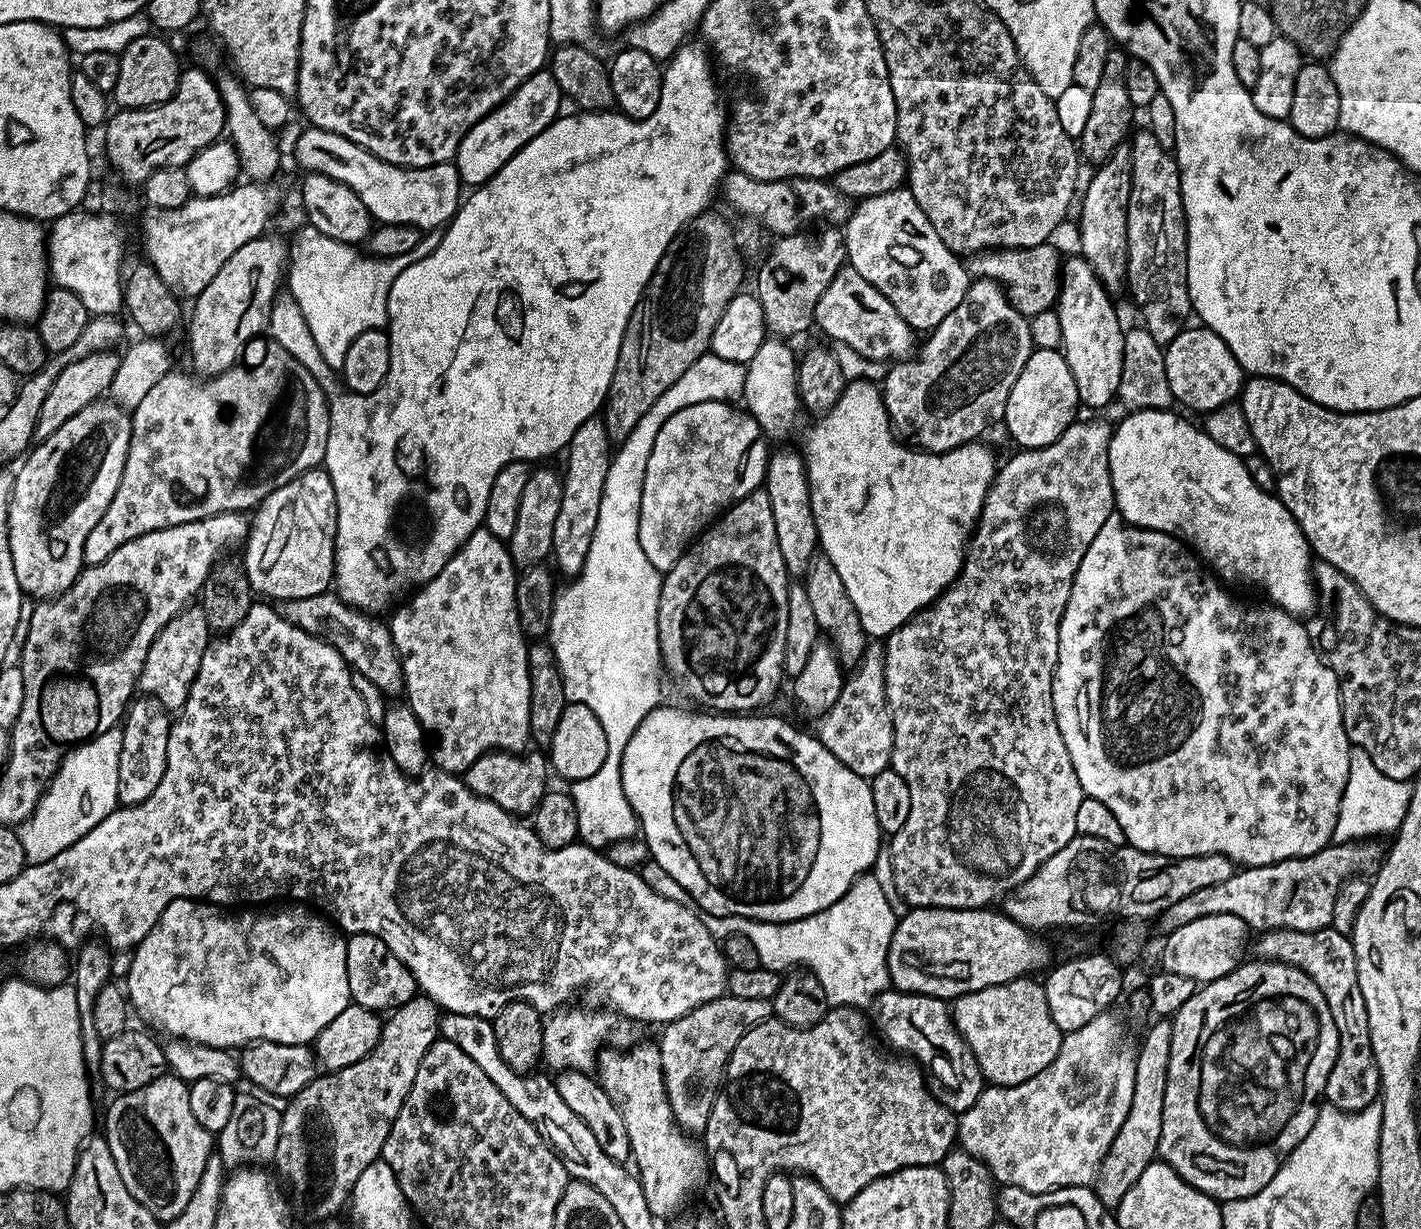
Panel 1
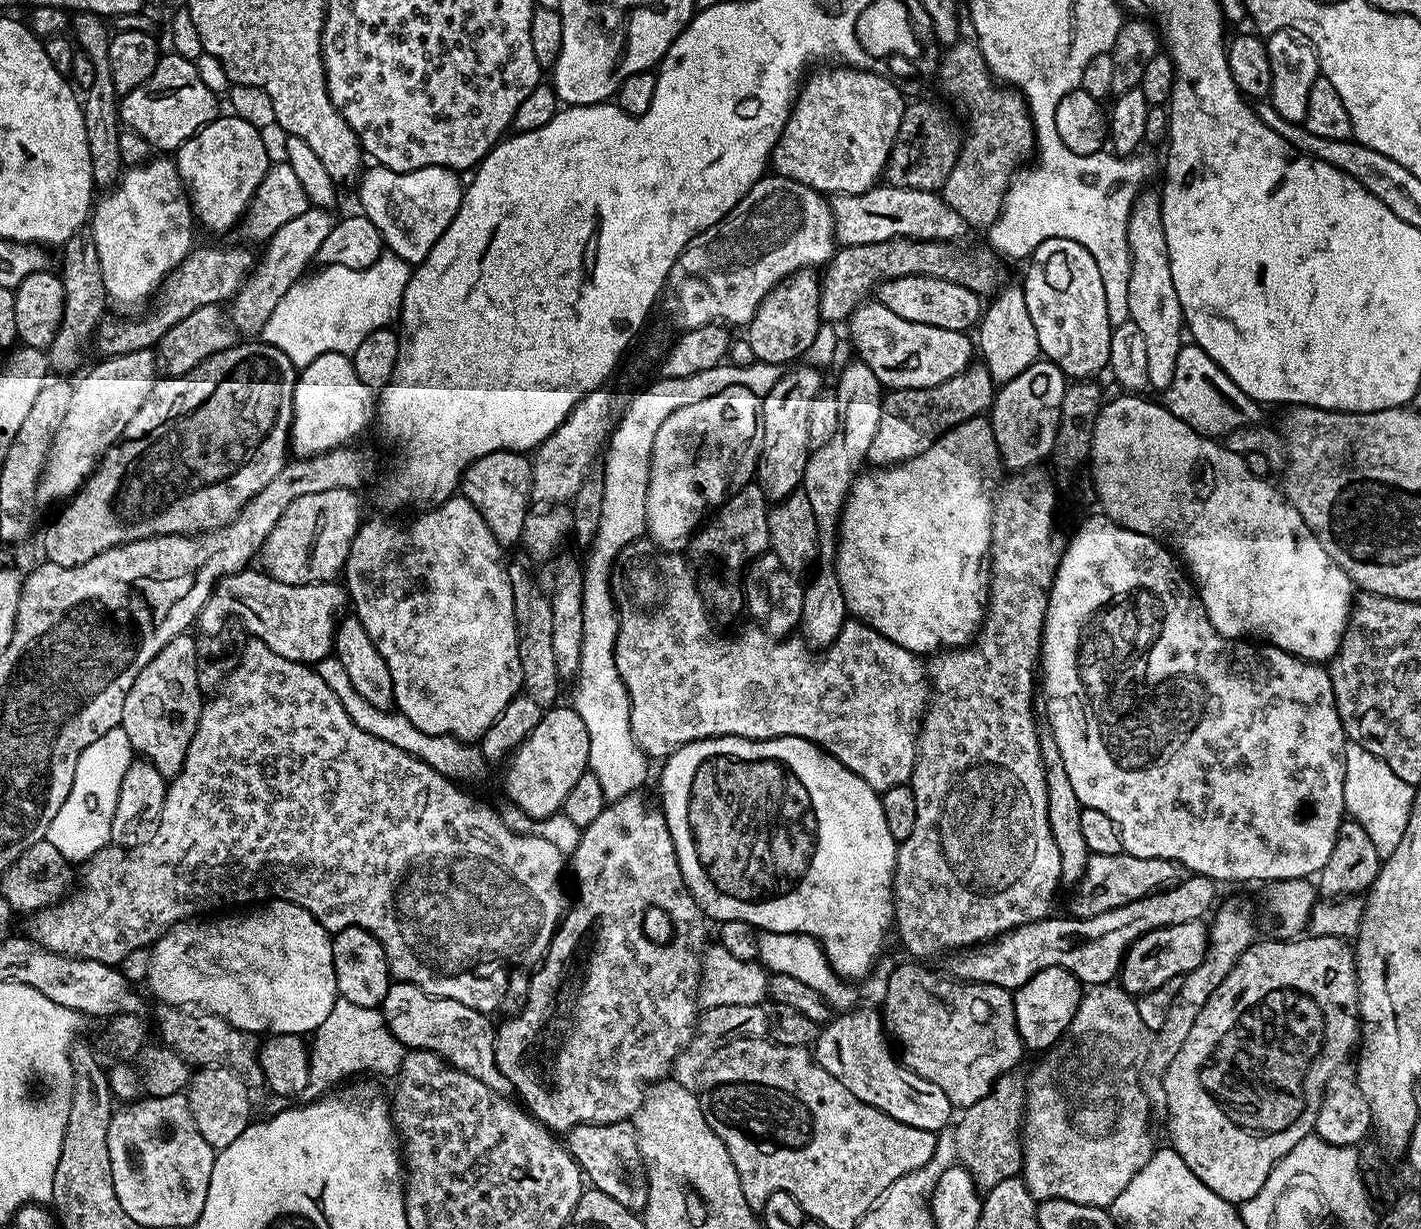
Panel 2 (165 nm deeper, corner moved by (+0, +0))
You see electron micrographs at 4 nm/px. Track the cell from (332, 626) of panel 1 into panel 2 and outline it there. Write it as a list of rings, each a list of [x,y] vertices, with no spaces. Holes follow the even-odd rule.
[[[254,569],[224,576],[216,584],[197,617],[199,631],[208,636],[221,635],[224,630],[222,622],[236,614],[253,639],[262,641],[282,658],[309,666],[327,659],[334,650],[338,619],[350,602],[347,589],[337,581],[316,584],[278,582],[267,571]]]

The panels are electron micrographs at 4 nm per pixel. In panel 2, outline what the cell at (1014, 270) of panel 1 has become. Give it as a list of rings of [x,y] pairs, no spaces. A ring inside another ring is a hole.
[[[887,240],[873,244],[850,244],[841,247],[826,264],[820,276],[819,314],[825,322],[845,321],[873,286],[887,280],[929,276],[961,285],[981,298],[991,297],[999,287],[1000,264],[987,246],[976,248],[967,256],[956,252],[957,245],[942,240]]]

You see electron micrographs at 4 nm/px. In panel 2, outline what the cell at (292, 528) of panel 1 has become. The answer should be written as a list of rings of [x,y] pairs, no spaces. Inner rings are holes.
[[[339,488],[322,494],[306,494],[306,498],[290,502],[286,514],[278,518],[278,526],[270,530],[262,549],[263,567],[268,575],[278,582],[292,584],[335,581],[343,573],[344,563],[362,523],[358,497],[356,492]]]

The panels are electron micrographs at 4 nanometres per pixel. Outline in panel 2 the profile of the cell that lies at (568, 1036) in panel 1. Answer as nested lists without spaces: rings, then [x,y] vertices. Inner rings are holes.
[[[631,794],[620,800],[605,803],[602,814],[598,814],[598,818],[590,822],[590,826],[582,829],[577,849],[570,855],[570,872],[571,875],[572,872],[576,875],[576,888],[580,891],[580,897],[577,898],[573,908],[571,905],[565,911],[560,926],[552,937],[552,945],[548,948],[546,959],[531,973],[532,985],[528,991],[526,1006],[521,1012],[508,1018],[504,1025],[501,1023],[498,1028],[499,1043],[503,1047],[505,1044],[509,1054],[516,1059],[516,1069],[511,1069],[510,1075],[514,1081],[515,1091],[517,1093],[520,1091],[519,1099],[535,1119],[556,1134],[566,1134],[579,1124],[613,1124],[632,1120],[642,1106],[648,1089],[671,1073],[668,1071],[675,1066],[679,1056],[681,1059],[682,1050],[691,1045],[692,1037],[696,1035],[698,993],[702,979],[700,951],[705,947],[706,917],[700,911],[699,904],[686,886],[684,876],[680,872],[680,863],[664,821],[663,811],[659,807],[651,808],[640,794]]]

